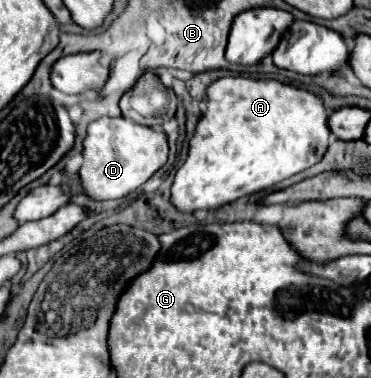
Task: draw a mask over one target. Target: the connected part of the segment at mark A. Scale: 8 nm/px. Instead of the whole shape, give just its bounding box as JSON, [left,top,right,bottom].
[172,77,332,211]

